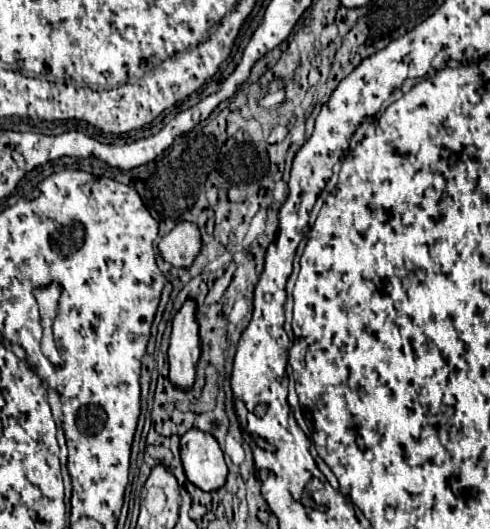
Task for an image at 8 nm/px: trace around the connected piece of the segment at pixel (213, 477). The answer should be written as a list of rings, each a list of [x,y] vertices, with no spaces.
[[[190,429],[180,441],[182,465],[190,483],[202,491],[216,491],[226,483],[228,467],[218,441],[204,431]]]

